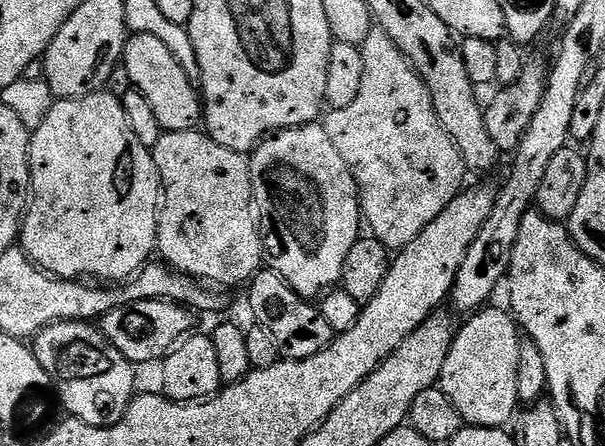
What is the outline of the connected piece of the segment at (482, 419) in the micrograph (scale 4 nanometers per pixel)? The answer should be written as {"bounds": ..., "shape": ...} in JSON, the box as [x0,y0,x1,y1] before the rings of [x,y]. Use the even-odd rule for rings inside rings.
{"bounds":[438,305,521,428],"shape":[[[488,305],[460,326],[441,369],[438,388],[452,402],[464,424],[473,427],[506,428],[520,406],[517,393],[517,361],[521,357],[521,328],[510,310]]]}

